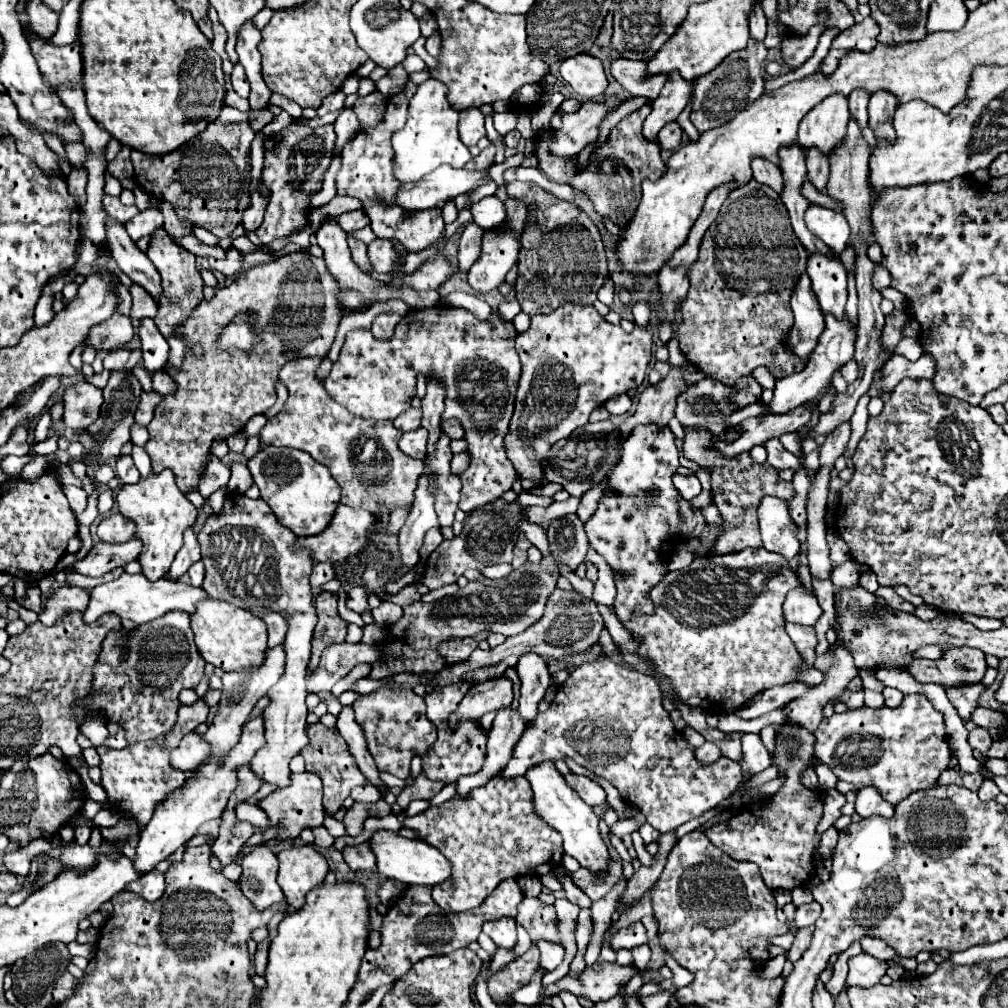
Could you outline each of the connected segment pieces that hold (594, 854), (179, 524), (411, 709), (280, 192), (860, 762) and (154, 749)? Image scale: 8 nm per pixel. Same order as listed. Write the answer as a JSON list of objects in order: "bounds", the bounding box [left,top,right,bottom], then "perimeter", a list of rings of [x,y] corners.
[{"bounds":[525,762,611,876],"perimeter":[[[545,762],[545,764],[539,764],[537,768],[531,768],[525,774],[525,778],[531,782],[537,814],[541,814],[541,818],[561,834],[565,854],[573,856],[581,864],[581,868],[587,868],[591,874],[599,874],[599,876],[607,874],[611,856],[609,856],[609,850],[599,834],[597,816],[593,814],[591,806],[587,806],[577,796],[577,792],[565,784],[563,776],[555,770],[553,762]]]},{"bounds":[117,446,197,582],"perimeter":[[[133,446],[131,458],[141,472],[141,478],[133,486],[123,486],[117,494],[117,508],[119,512],[135,522],[135,536],[143,542],[143,548],[137,556],[137,562],[141,564],[141,574],[155,582],[163,578],[183,546],[183,532],[195,524],[197,520],[197,508],[183,496],[183,492],[175,484],[173,472],[165,470],[163,474],[151,472],[151,460],[147,452],[141,446]]]},{"bounds":[353,688,437,780],"perimeter":[[[381,688],[381,690],[377,690],[369,696],[359,696],[353,702],[353,710],[355,710],[357,724],[365,732],[367,748],[369,748],[371,756],[375,758],[375,764],[377,764],[379,772],[389,772],[389,774],[393,774],[397,778],[403,778],[403,780],[409,778],[409,764],[411,764],[413,756],[425,754],[425,748],[429,748],[437,738],[437,728],[433,728],[433,722],[425,714],[425,700],[421,696],[417,696],[413,690]]]},{"bounds":[257,124,335,246],"perimeter":[[[289,124],[285,130],[273,134],[265,140],[265,184],[271,190],[271,200],[265,212],[263,224],[257,228],[259,240],[269,246],[277,238],[293,234],[301,224],[305,224],[305,212],[311,196],[323,186],[323,174],[331,166],[335,152],[335,132],[333,124],[311,128],[303,124]]]},{"bounds":[815,694,953,806],"perimeter":[[[905,694],[903,704],[895,710],[863,706],[823,720],[815,732],[815,758],[827,764],[839,780],[851,782],[859,790],[873,786],[889,804],[897,806],[909,792],[933,788],[953,756],[943,714],[923,694]]]},{"bounds":[79,698,209,824],"perimeter":[[[199,698],[195,704],[191,706],[181,706],[179,708],[179,718],[177,724],[173,728],[173,732],[165,734],[163,744],[155,744],[155,740],[143,742],[143,744],[129,744],[123,750],[109,750],[105,746],[100,746],[109,736],[107,729],[107,720],[100,713],[89,715],[79,726],[81,734],[86,736],[97,748],[99,756],[101,756],[101,774],[103,774],[103,788],[109,796],[109,804],[107,808],[133,816],[133,820],[141,820],[141,824],[147,824],[155,812],[155,808],[169,796],[169,792],[177,790],[183,786],[185,782],[185,774],[183,772],[175,772],[173,768],[169,768],[169,752],[173,750],[173,746],[177,746],[186,734],[195,730],[197,724],[207,720],[207,712],[209,706],[203,698]]]}]

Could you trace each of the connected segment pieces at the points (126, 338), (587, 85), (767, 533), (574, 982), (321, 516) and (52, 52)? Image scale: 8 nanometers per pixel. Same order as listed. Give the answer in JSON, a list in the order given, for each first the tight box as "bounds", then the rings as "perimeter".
[{"bounds":[83,312,135,352],"perimeter":[[[115,312],[105,324],[97,324],[89,330],[87,338],[83,340],[83,346],[93,348],[97,352],[113,352],[123,346],[127,346],[133,340],[135,332],[131,326],[131,320],[119,312]]]},{"bounds":[561,54,607,100],"perimeter":[[[577,54],[563,60],[561,76],[581,100],[595,100],[607,88],[607,74],[601,60],[589,54]]]},{"bounds":[759,496,799,560],"perimeter":[[[775,496],[763,498],[759,506],[759,526],[765,550],[781,554],[785,560],[793,560],[799,554],[799,542],[795,536],[797,528],[785,500]]]},{"bounds":[541,962,639,1002],"perimeter":[[[595,962],[591,968],[585,968],[579,976],[563,976],[555,984],[541,990],[541,1000],[559,996],[559,992],[571,992],[577,998],[583,996],[587,1000],[603,1002],[621,992],[621,988],[639,972],[635,964],[619,966],[611,962]]]},{"bounds":[247,446,341,536],"perimeter":[[[269,446],[269,450],[261,450],[257,456],[253,456],[247,462],[247,466],[253,474],[257,488],[261,490],[261,498],[271,506],[277,520],[283,526],[287,526],[295,536],[313,536],[325,530],[325,524],[329,524],[329,520],[333,518],[333,512],[339,506],[339,498],[341,498],[341,488],[335,484],[333,476],[329,474],[329,468],[315,462],[307,452],[293,450],[293,448],[275,448],[275,446]]]},{"bounds":[29,36,83,88],"perimeter":[[[33,36],[29,40],[31,52],[37,60],[39,72],[47,76],[51,88],[81,88],[81,74],[83,74],[83,56],[81,44],[69,46],[55,46],[41,36]]]}]

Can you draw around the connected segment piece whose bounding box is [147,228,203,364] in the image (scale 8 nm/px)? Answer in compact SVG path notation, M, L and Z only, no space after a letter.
M159 228L157 232L153 232L153 242L147 250L149 260L155 264L159 276L161 276L161 298L159 298L159 312L153 318L159 332L167 338L169 346L171 346L171 354L169 354L169 364L181 364L181 358L185 354L185 346L181 344L181 340L177 340L173 334L179 328L179 324L195 310L195 306L203 300L203 280L201 274L195 266L195 256L189 254L187 250L183 250L181 246L177 246L171 236Z

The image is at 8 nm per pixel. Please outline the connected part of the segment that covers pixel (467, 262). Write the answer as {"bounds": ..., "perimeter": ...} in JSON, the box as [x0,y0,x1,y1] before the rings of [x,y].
{"bounds":[459,222,483,272],"perimeter":[[[475,222],[465,226],[459,240],[459,270],[461,272],[467,272],[473,266],[473,262],[477,262],[481,254],[481,238],[483,238],[483,230]]]}

